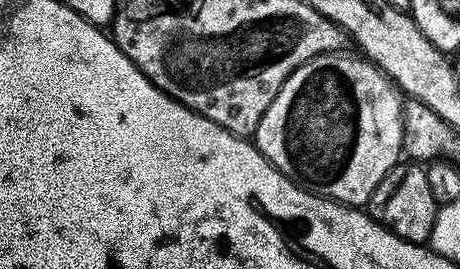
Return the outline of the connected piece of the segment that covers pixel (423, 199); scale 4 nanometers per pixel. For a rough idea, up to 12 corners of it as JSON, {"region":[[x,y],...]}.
{"region":[[398,163],[366,212],[415,245],[431,239],[438,210],[426,168]]}

